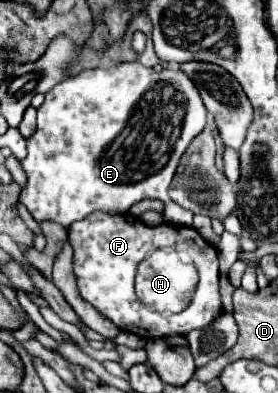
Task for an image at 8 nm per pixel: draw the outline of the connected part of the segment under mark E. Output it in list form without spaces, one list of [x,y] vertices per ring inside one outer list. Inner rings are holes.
[[[119,63],[111,69],[85,69],[79,75],[65,79],[61,83],[57,83],[55,89],[51,89],[49,93],[45,93],[45,101],[37,111],[37,131],[35,135],[31,135],[27,139],[27,157],[21,161],[25,173],[27,173],[27,187],[21,191],[19,201],[27,205],[29,213],[35,217],[35,221],[55,221],[63,227],[69,227],[73,221],[81,221],[85,219],[89,213],[93,211],[105,211],[105,213],[127,213],[131,205],[143,201],[143,199],[161,199],[165,203],[165,221],[173,223],[173,225],[183,225],[183,227],[191,227],[193,223],[193,213],[187,209],[181,209],[179,205],[175,205],[171,201],[171,197],[167,195],[169,183],[175,175],[175,169],[179,165],[179,159],[183,155],[183,151],[187,149],[187,145],[193,141],[193,137],[197,137],[203,127],[207,123],[207,109],[203,107],[201,95],[197,91],[197,87],[191,83],[191,79],[183,73],[183,71],[173,71],[173,69],[163,69],[163,71],[155,71],[149,67],[143,67],[141,63]]]

